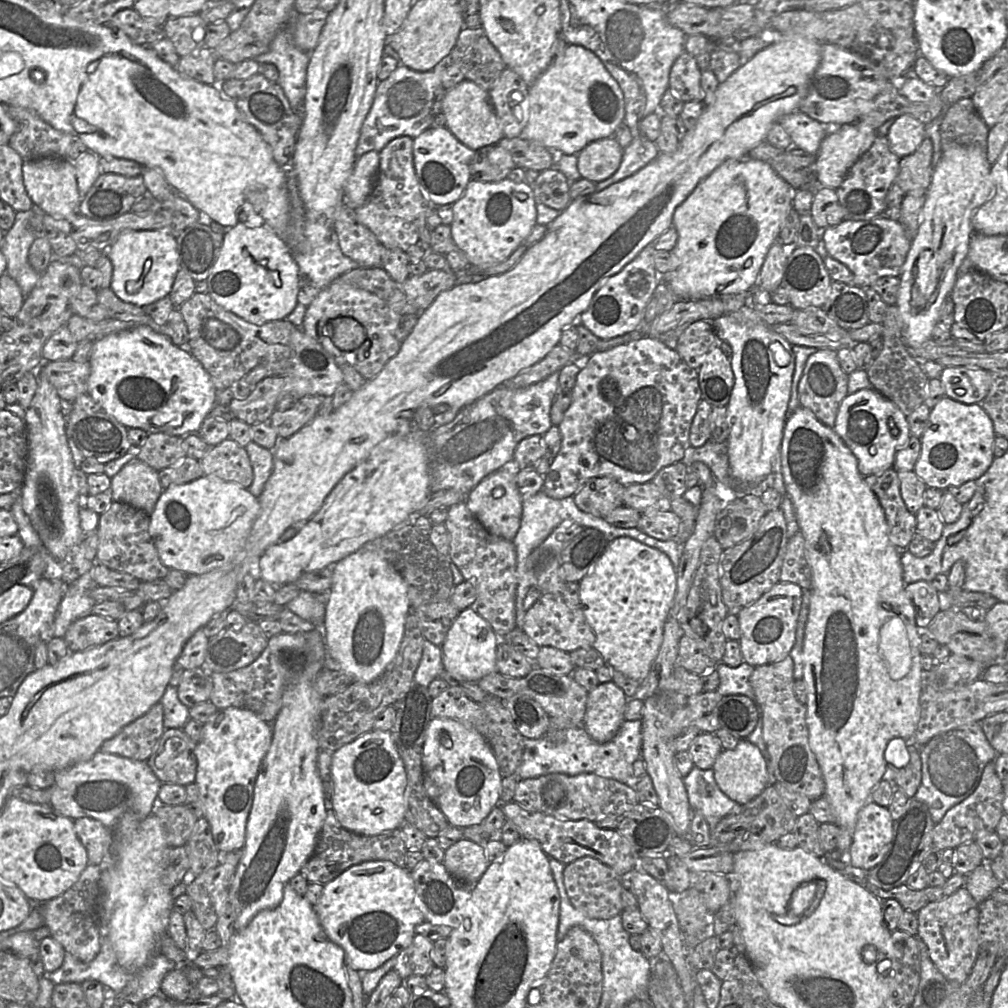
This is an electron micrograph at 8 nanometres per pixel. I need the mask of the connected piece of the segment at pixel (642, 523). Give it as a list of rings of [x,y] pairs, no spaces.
[[[672,509],[657,513],[642,513],[637,528],[659,540],[671,540],[679,532],[682,518]]]

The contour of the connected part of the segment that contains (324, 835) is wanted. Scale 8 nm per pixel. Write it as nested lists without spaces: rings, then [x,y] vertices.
[[[327,803],[327,815],[319,833],[316,846],[311,856],[301,866],[299,872],[308,882],[326,884],[347,868],[366,861],[387,860],[399,867],[405,868],[406,851],[407,848],[405,847],[401,828],[392,829],[373,836],[354,833],[341,825],[330,803]]]

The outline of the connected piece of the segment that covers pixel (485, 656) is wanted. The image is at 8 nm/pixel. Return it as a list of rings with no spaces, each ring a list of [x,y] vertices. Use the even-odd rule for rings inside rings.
[[[472,607],[460,612],[441,645],[444,670],[456,680],[477,682],[497,671],[497,645],[502,640]]]

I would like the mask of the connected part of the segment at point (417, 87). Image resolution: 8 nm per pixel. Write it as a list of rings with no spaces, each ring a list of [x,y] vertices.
[[[451,53],[443,58],[434,68],[425,72],[412,70],[403,64],[403,62],[399,62],[399,66],[386,80],[378,80],[374,100],[362,124],[360,137],[355,149],[357,158],[369,151],[380,152],[394,138],[400,136],[417,137],[432,127],[435,116],[442,113],[442,100],[447,91],[442,85],[442,75],[444,70],[452,64]]]

